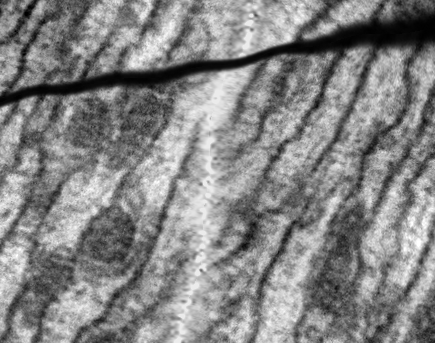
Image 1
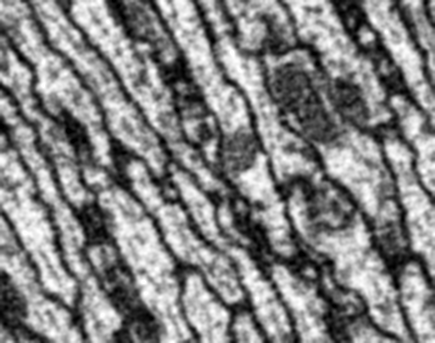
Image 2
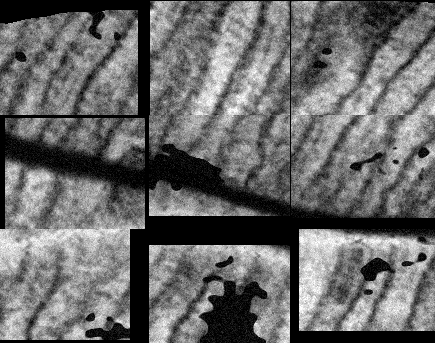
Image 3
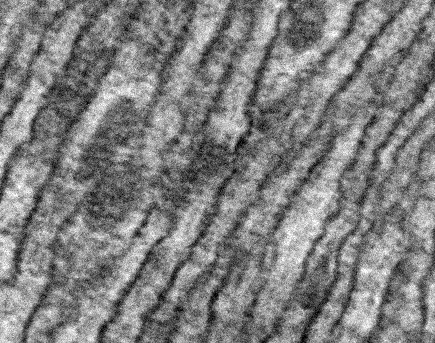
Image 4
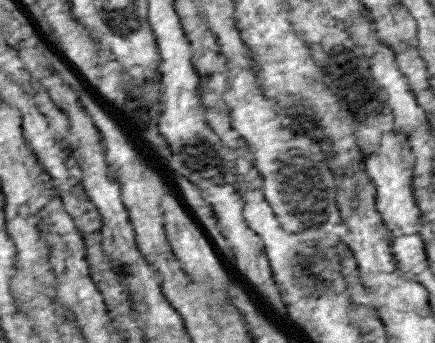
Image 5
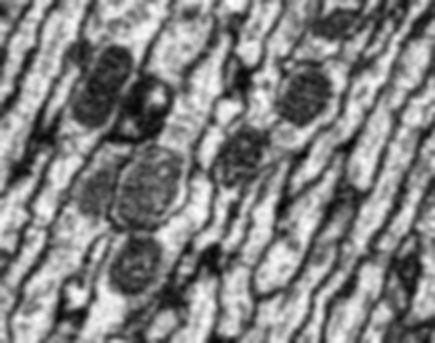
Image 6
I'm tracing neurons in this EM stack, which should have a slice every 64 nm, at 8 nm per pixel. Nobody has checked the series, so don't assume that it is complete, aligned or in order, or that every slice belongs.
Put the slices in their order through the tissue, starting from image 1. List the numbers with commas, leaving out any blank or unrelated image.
1, 2, 3, 4, 5, 6

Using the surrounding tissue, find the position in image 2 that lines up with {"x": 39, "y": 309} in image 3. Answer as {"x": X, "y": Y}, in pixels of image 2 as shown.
{"x": 387, "y": 273}

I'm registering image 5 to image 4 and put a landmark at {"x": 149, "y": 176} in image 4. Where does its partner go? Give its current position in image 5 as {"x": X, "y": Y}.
{"x": 269, "y": 169}

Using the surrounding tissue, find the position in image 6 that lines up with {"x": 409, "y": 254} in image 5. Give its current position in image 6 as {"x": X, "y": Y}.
{"x": 35, "y": 246}

